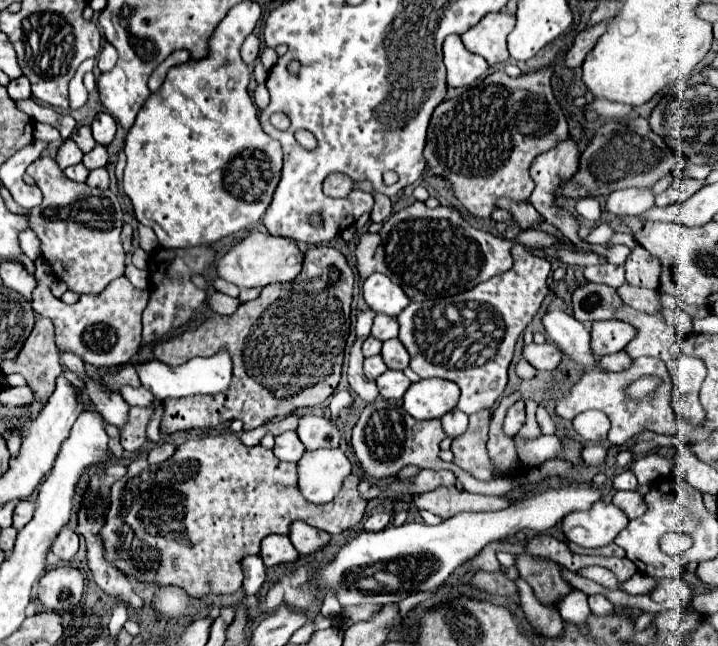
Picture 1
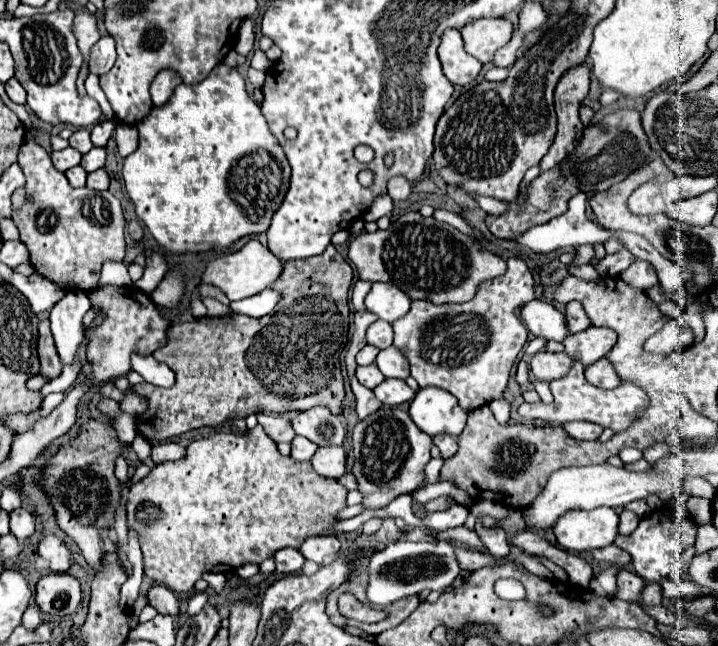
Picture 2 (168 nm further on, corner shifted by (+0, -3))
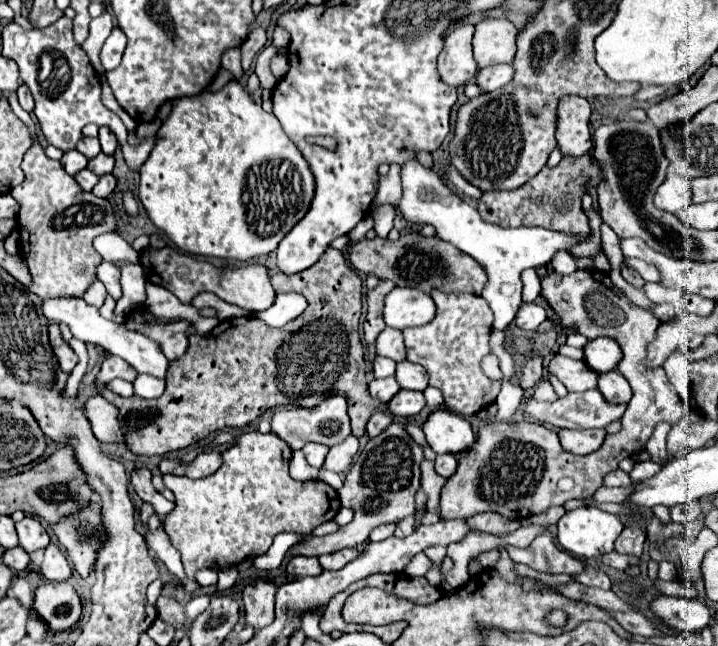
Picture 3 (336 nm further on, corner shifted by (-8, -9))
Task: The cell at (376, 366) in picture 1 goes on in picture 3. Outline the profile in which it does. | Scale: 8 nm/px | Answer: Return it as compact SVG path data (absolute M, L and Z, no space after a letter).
M393 376L369 382L369 394L381 402L389 402L397 394L397 390L399 390L399 384Z

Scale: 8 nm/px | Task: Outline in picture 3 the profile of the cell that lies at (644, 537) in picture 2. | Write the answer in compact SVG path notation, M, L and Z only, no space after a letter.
M663 560L659 564L659 580L677 580L677 578L679 578L679 572L677 572L675 564L669 560Z

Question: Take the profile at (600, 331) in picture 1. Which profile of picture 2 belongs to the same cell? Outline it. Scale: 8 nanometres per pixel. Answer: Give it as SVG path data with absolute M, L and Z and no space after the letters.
M587 328L583 332L571 334L569 338L565 338L563 346L565 352L581 362L583 366L589 366L601 358L605 358L609 354L609 350L615 346L617 342L617 334L609 328Z

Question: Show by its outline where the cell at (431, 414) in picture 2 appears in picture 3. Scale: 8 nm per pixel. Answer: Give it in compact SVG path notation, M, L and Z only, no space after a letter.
M439 404L423 424L425 438L435 454L457 454L471 448L475 442L473 428L467 418L451 412L445 404Z

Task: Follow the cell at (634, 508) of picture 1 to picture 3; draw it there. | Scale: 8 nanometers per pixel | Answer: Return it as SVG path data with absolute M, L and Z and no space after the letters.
M629 526L625 528L617 542L615 542L615 550L621 552L621 554L635 554L635 556L641 556L643 552L643 546L645 546L645 532L639 528L639 526Z

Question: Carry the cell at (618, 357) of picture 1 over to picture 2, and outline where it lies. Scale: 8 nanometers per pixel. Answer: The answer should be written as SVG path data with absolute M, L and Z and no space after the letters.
M601 358L599 362L587 366L585 376L593 386L599 386L599 388L617 388L621 384L617 372L613 370L613 366L607 358Z

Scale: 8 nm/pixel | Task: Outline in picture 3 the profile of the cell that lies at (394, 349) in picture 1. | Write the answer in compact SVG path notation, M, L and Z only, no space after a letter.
M409 360L397 362L395 378L397 378L399 386L405 388L405 390L425 390L427 388L427 380L429 380L425 368L421 364L413 364Z

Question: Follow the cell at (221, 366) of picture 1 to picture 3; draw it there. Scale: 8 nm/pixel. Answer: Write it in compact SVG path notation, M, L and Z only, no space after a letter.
M57 296L57 298L45 298L43 300L43 314L49 322L55 322L55 324L61 324L65 322L73 336L83 340L83 342L95 342L95 344L101 344L109 354L115 354L115 356L121 356L123 360L127 360L135 370L137 374L151 374L151 376L157 376L161 380L167 378L167 370L169 370L169 360L165 358L165 354L161 352L161 348L149 340L147 336L139 334L139 332L131 332L131 330L125 330L123 324L115 324L111 320L105 320L99 310L95 306L89 306L83 298L69 298L69 296Z

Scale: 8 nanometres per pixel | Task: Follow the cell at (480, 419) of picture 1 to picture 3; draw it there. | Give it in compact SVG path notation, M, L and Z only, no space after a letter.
M577 270L569 276L561 276L561 274L551 272L549 276L541 278L541 294L549 302L549 306L557 312L561 324L575 326L583 336L589 336L589 338L611 336L619 342L619 346L623 350L623 358L619 362L617 372L621 376L625 376L625 380L633 388L633 398L629 400L625 416L621 420L623 428L621 428L619 434L613 434L613 436L607 434L603 446L597 452L577 456L577 454L571 454L571 452L563 450L557 432L545 428L543 424L533 424L533 422L505 424L505 422L497 422L493 416L487 416L479 424L477 440L475 440L473 448L459 454L461 456L459 458L459 468L451 478L447 478L447 482L441 490L441 518L449 520L449 518L467 518L467 516L473 516L477 512L499 512L507 518L521 520L521 518L527 518L527 516L533 516L533 514L541 514L551 506L561 506L561 504L565 504L565 500L571 500L571 498L591 498L595 494L595 490L603 486L603 476L605 474L617 469L619 462L627 456L633 456L635 452L641 452L645 448L645 444L653 436L653 430L659 422L675 424L679 420L686 419L688 422L697 423L701 420L701 415L691 411L688 403L689 399L692 409L695 410L693 408L695 372L691 370L691 362L681 363L682 355L673 353L665 361L662 368L649 368L645 364L647 344L657 338L657 328L659 328L661 322L655 318L655 314L651 310L635 306L625 296L625 292L619 290L611 282L609 274L603 274L601 270Z

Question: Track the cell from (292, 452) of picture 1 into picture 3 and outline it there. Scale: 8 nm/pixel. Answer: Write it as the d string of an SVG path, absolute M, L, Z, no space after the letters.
M305 444L303 446L303 454L305 454L307 462L311 466L315 466L315 468L321 468L323 466L323 460L325 460L327 452L329 452L329 448L323 446L323 444Z

